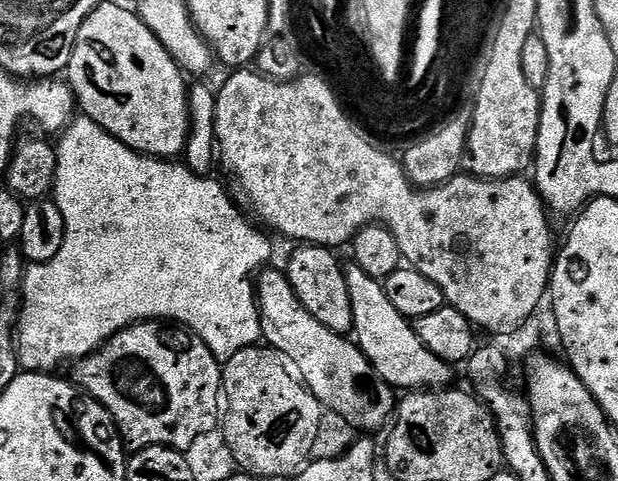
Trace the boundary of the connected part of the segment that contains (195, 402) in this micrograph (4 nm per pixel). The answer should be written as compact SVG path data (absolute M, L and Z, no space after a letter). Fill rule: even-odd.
M161 321L133 323L117 331L98 350L76 360L74 367L77 368L71 374L72 382L109 410L126 448L141 451L145 447L174 447L183 453L195 437L218 430L219 408L223 403L223 367L205 342L188 329Z

